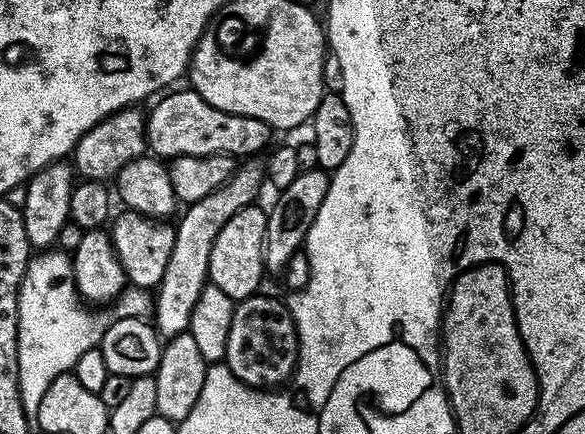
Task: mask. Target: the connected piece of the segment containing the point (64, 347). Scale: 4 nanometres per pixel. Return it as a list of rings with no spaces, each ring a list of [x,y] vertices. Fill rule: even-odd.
[[[47,249],[42,253],[36,254],[34,258],[27,264],[27,272],[23,275],[23,284],[19,286],[19,344],[17,345],[17,373],[19,374],[19,396],[23,402],[25,413],[29,417],[34,417],[37,413],[37,405],[41,405],[41,397],[45,397],[45,389],[49,389],[49,385],[59,375],[66,375],[72,370],[77,361],[77,357],[81,357],[81,353],[89,353],[89,349],[99,347],[103,341],[103,332],[105,328],[113,322],[112,316],[107,315],[90,315],[87,311],[82,299],[79,297],[79,290],[75,288],[75,278],[73,277],[73,269],[68,252],[58,249]]]

